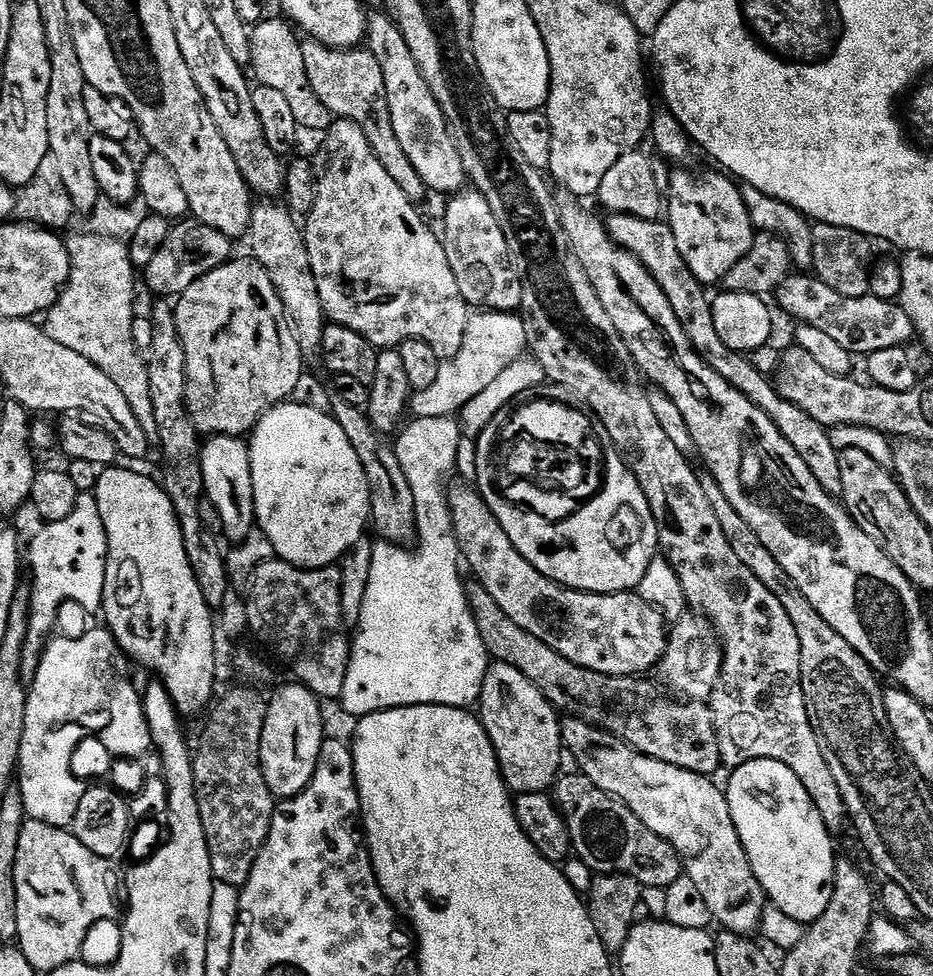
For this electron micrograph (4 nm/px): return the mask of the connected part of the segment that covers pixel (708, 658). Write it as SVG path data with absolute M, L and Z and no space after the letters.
M685 614L671 625L667 639L665 654L658 665L658 673L660 672L661 676L659 679L665 685L668 683L677 692L675 695L685 701L708 702L724 664L721 639L716 629L712 627L711 620L699 614Z

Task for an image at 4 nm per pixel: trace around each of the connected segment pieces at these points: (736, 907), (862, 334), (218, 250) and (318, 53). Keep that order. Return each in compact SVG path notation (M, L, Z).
M577 715L569 716L572 717L561 721L560 733L564 749L578 764L581 775L590 778L600 790L606 790L606 794L618 797L658 838L674 846L683 871L698 886L702 898L706 898L713 921L721 924L721 929L755 933L764 916L766 897L758 878L754 878L754 870L734 826L725 789L707 776L642 755L611 731L602 731L574 717Z
M815 274L787 276L782 286L776 289L774 300L780 303L780 308L786 315L793 316L796 324L809 324L824 331L853 356L867 356L899 345L900 307L897 301L879 299L872 295L848 298L826 286Z
M185 218L171 229L150 264L143 269L142 280L144 276L149 290L160 296L179 298L190 286L194 286L194 282L198 282L198 278L233 259L232 244L233 241L226 234L201 224L195 218Z
M308 38L302 43L302 62L306 62L306 74L310 78L314 94L318 94L318 98L331 110L333 117L357 122L373 119L374 127L380 128L383 124L385 127L386 101L382 66L378 66L378 58L374 58L367 47L327 48Z

